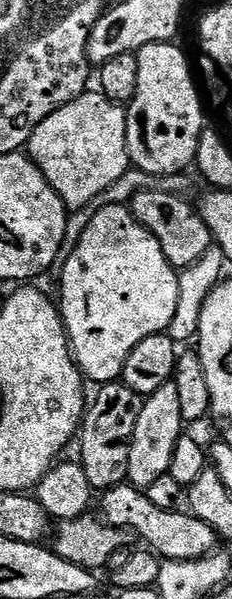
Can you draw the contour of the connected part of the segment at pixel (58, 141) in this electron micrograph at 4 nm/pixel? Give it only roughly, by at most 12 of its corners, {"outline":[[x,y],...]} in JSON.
{"outline":[[84,93],[28,144],[68,209],[132,167],[126,107]]}

